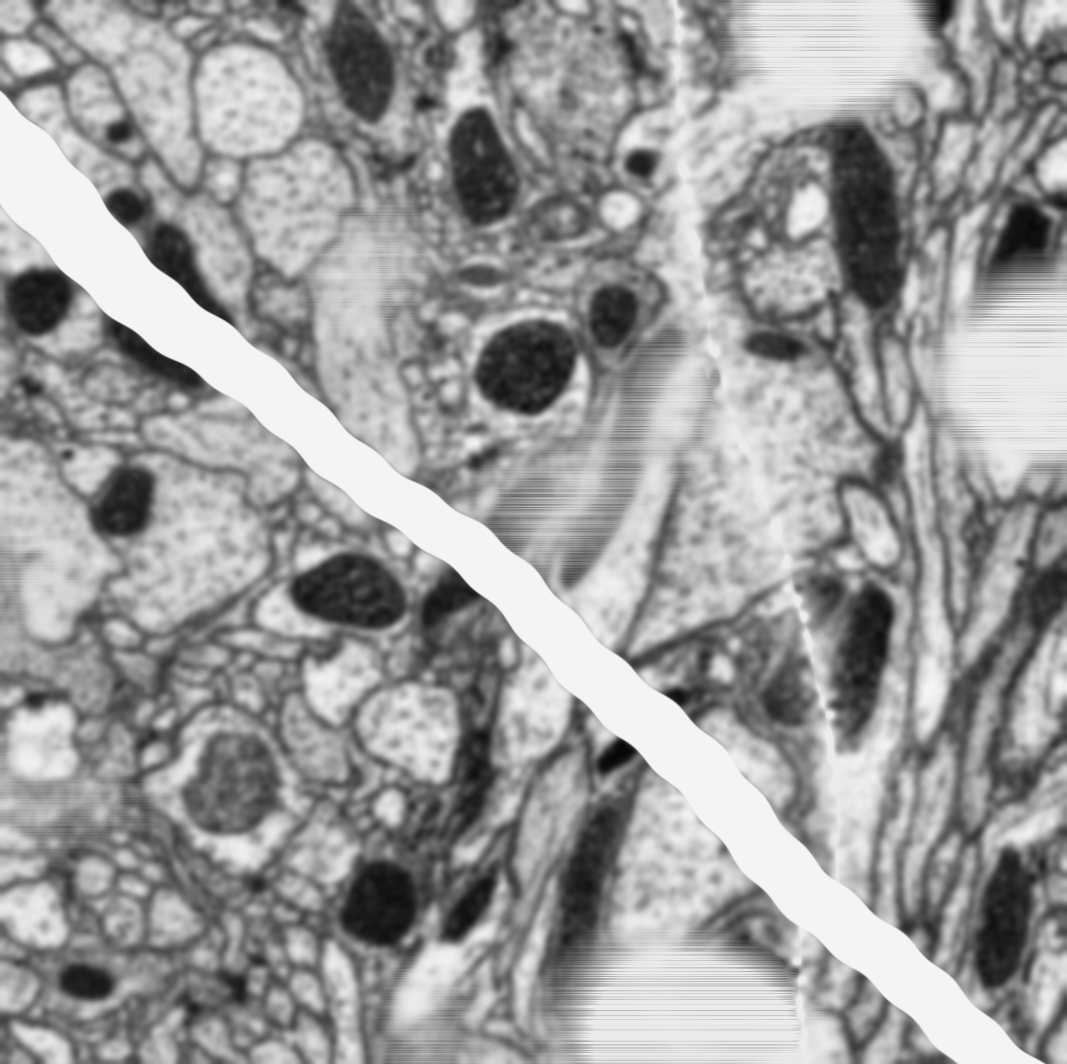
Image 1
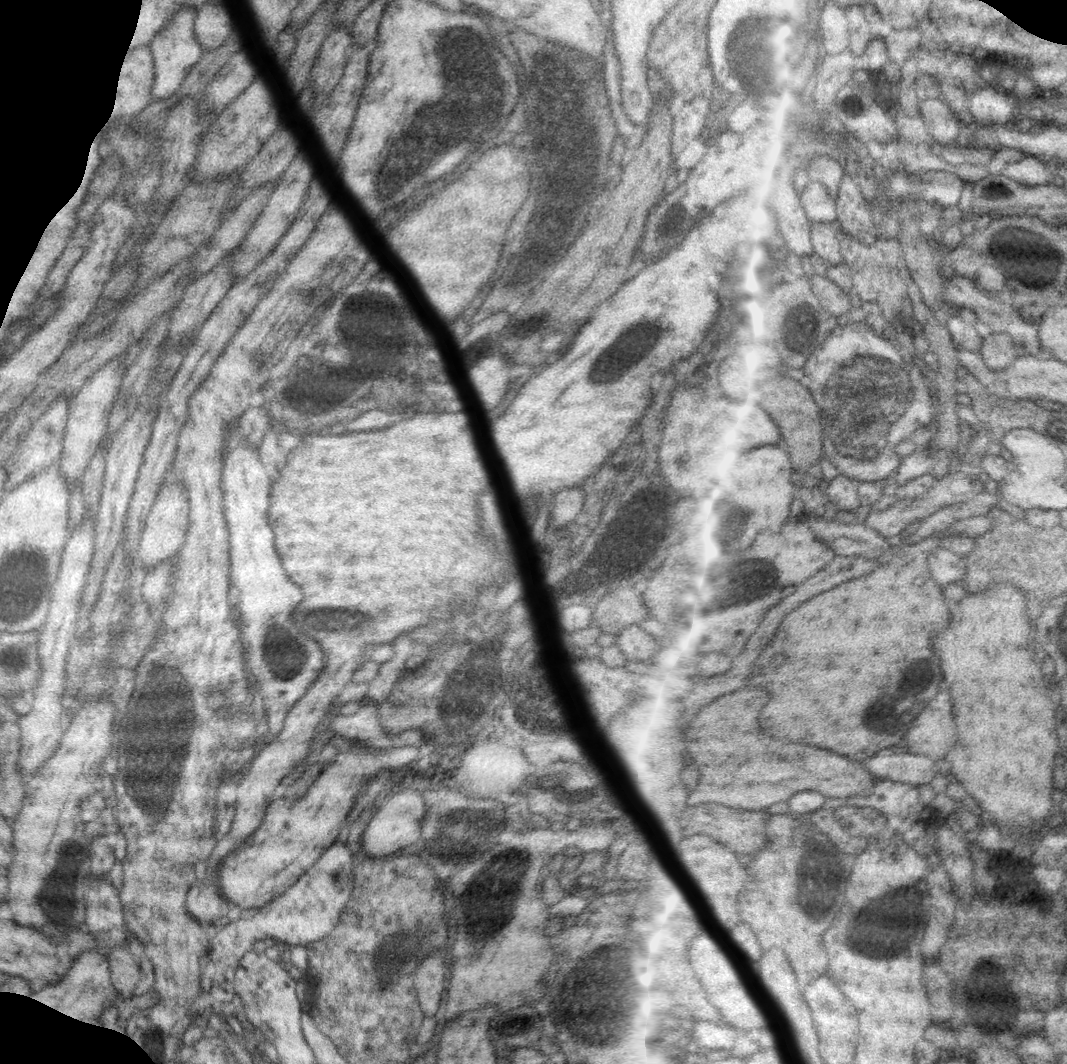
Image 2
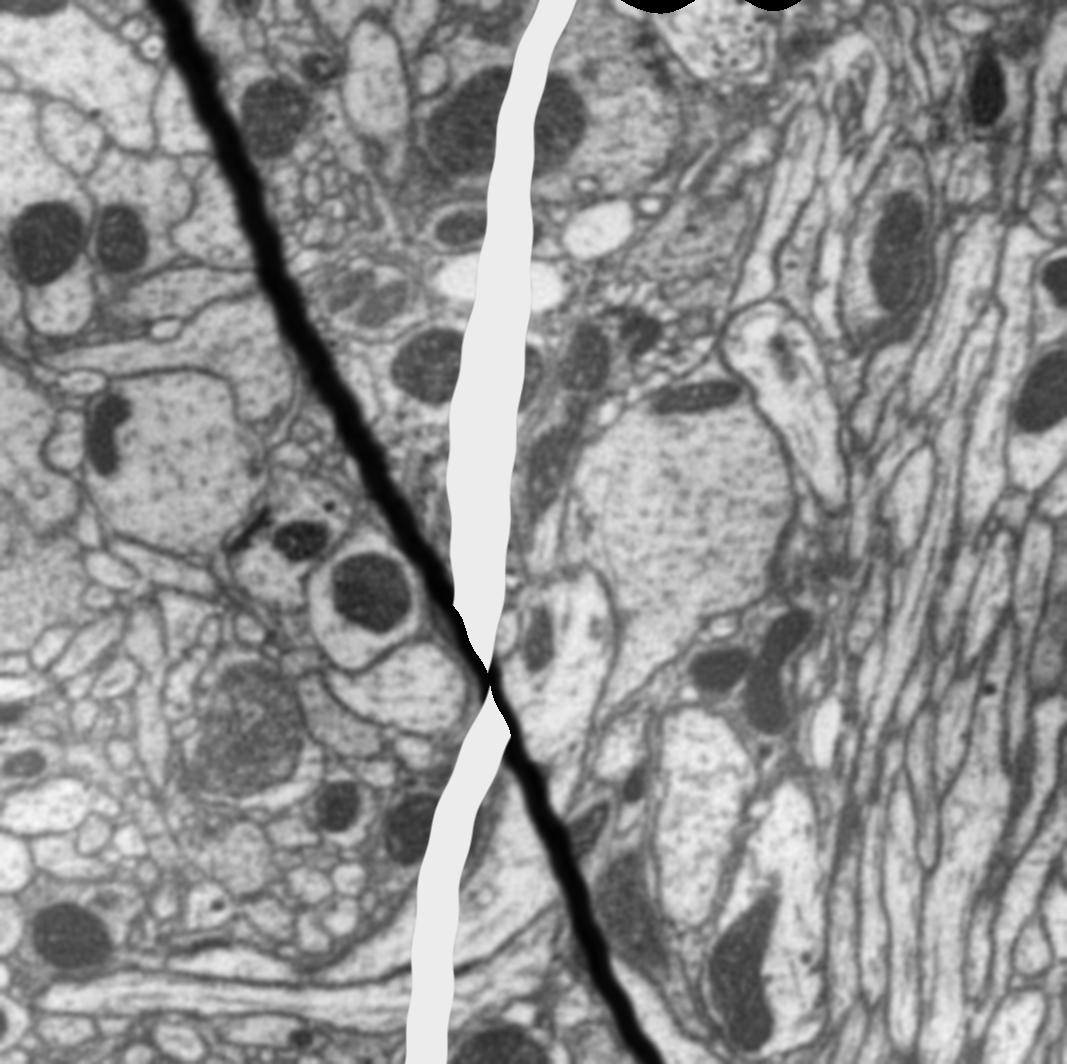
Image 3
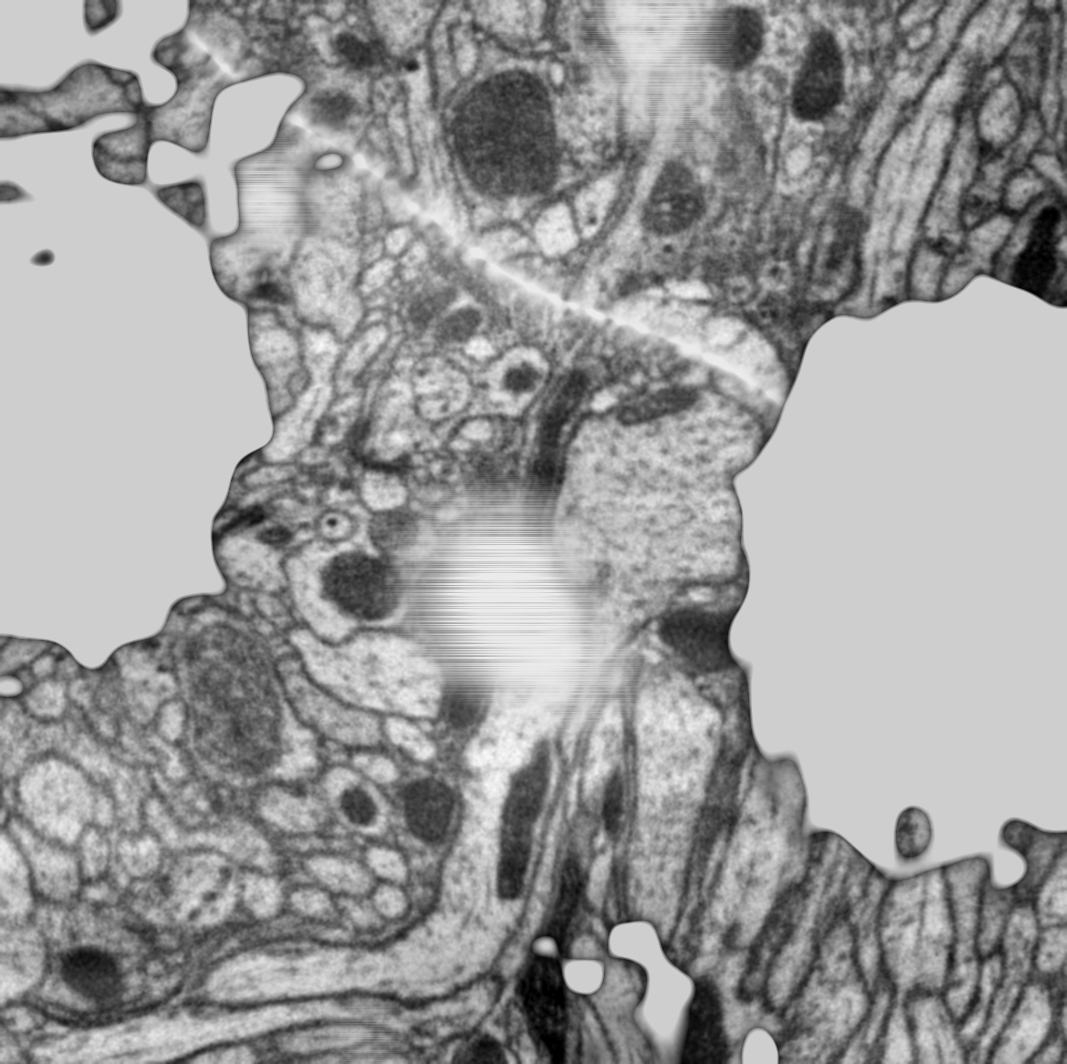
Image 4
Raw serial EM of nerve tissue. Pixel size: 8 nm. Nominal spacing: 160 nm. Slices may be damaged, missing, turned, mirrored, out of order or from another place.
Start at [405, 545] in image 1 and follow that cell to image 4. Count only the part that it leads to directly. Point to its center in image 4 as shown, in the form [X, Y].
[383, 491]

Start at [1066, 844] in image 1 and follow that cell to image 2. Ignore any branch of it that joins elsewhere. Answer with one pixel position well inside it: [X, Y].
[212, 27]

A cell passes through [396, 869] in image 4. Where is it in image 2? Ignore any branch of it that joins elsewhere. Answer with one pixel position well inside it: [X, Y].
[795, 229]

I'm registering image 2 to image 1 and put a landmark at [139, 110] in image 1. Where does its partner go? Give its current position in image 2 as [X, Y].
[799, 1007]

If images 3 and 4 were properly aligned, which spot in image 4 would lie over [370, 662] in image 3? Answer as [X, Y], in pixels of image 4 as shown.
[358, 651]

